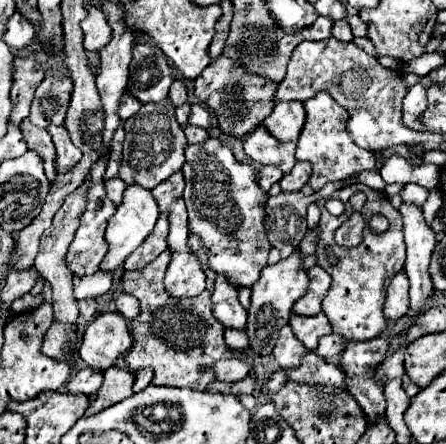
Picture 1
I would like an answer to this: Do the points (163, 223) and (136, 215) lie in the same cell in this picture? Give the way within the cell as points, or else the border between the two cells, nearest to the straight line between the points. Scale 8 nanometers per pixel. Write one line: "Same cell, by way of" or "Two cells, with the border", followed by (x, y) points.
Two cells, with the border (122, 268), (124, 261), (153, 231), (160, 213)

